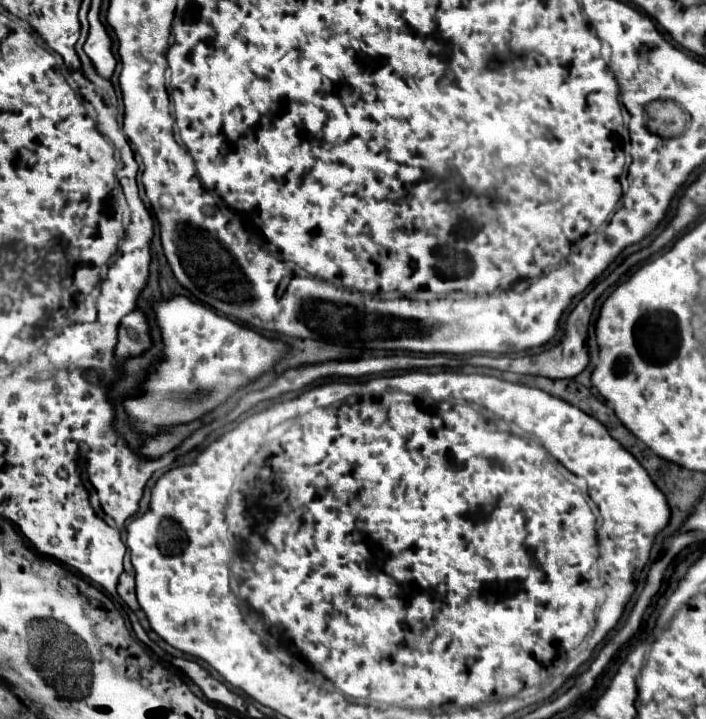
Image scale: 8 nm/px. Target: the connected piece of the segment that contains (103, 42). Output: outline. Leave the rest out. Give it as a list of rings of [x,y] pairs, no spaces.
[[[88,34],[87,42],[85,42],[85,52],[103,78],[111,78],[117,64],[111,52],[111,44],[113,40],[107,34]]]

